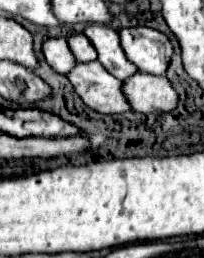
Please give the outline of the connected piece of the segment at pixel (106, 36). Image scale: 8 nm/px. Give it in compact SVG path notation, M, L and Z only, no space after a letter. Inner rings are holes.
M91 24L83 30L83 34L91 40L99 54L99 62L119 80L125 80L137 72L133 62L125 58L125 52L121 50L119 44L119 34L111 26L105 24Z

